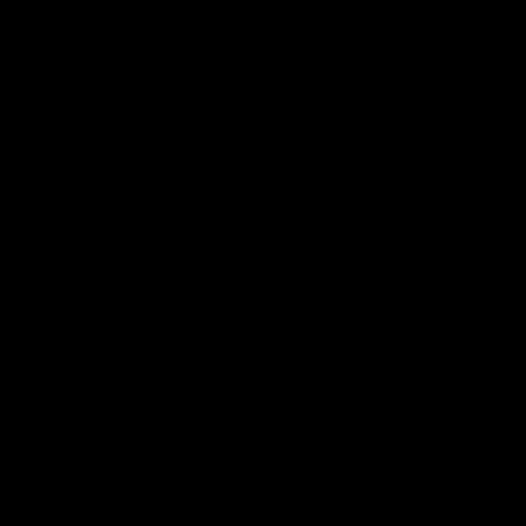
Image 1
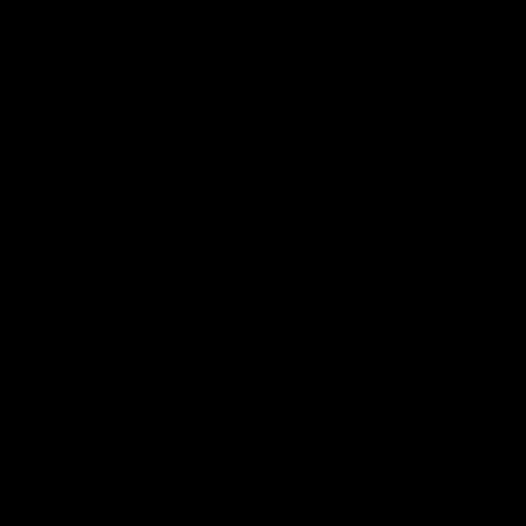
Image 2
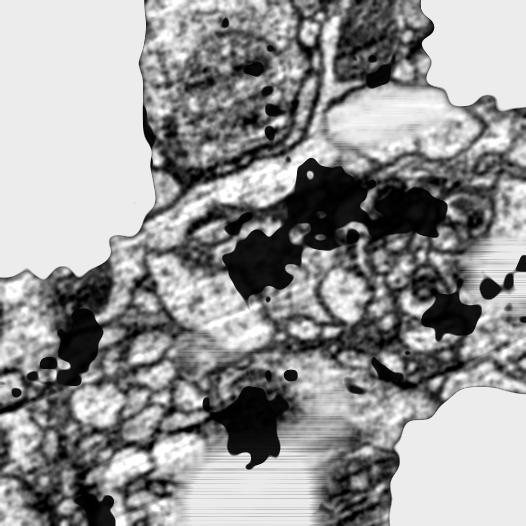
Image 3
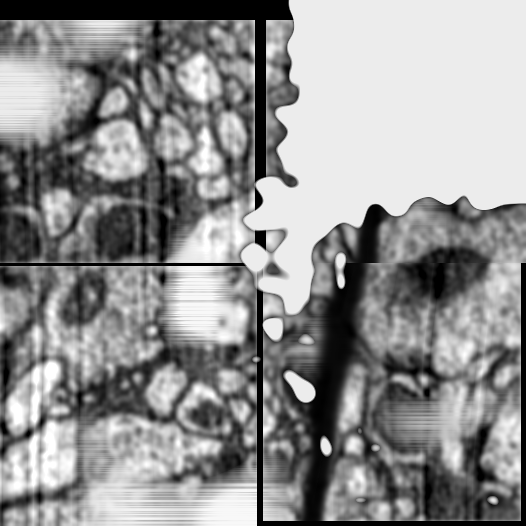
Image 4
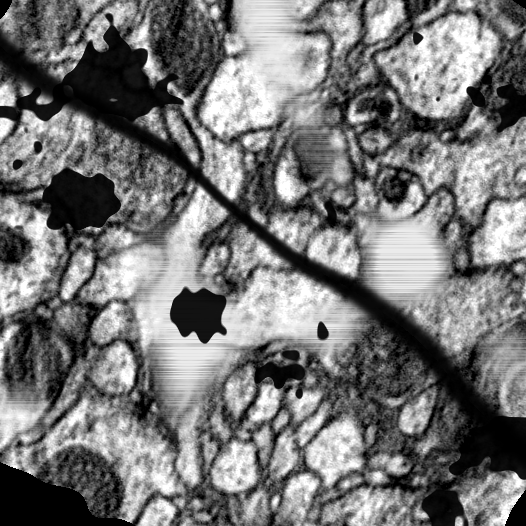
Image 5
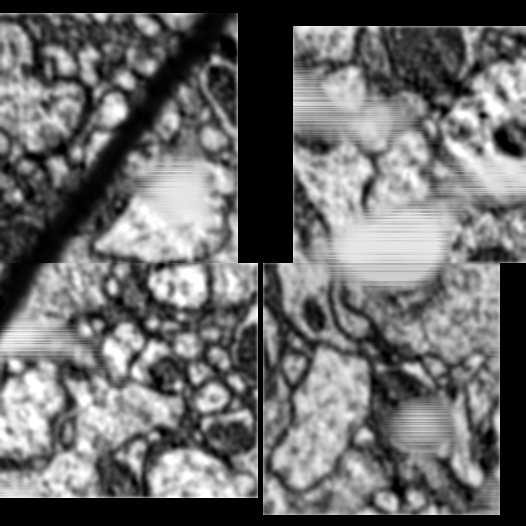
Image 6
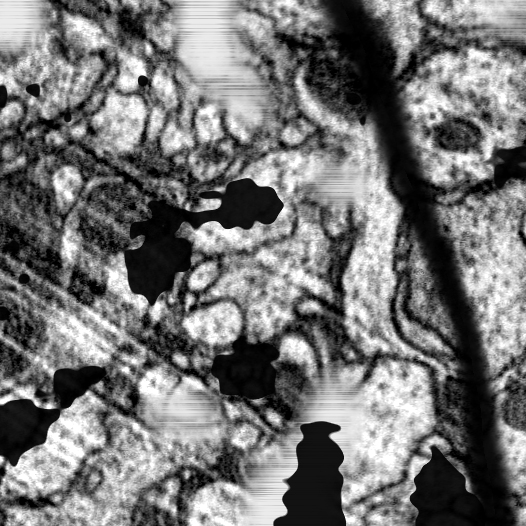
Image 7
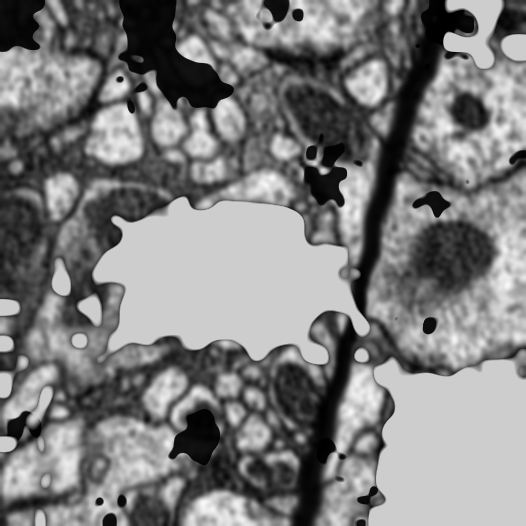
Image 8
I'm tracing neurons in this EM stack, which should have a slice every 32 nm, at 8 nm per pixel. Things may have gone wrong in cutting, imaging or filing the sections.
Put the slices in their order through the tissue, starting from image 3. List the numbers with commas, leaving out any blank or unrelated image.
3, 5, 7, 6, 8, 4

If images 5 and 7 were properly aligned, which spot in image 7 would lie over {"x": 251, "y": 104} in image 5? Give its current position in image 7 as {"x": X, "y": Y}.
{"x": 376, "y": 407}

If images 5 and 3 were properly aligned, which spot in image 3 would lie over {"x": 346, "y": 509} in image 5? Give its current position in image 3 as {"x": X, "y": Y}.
{"x": 154, "y": 507}

